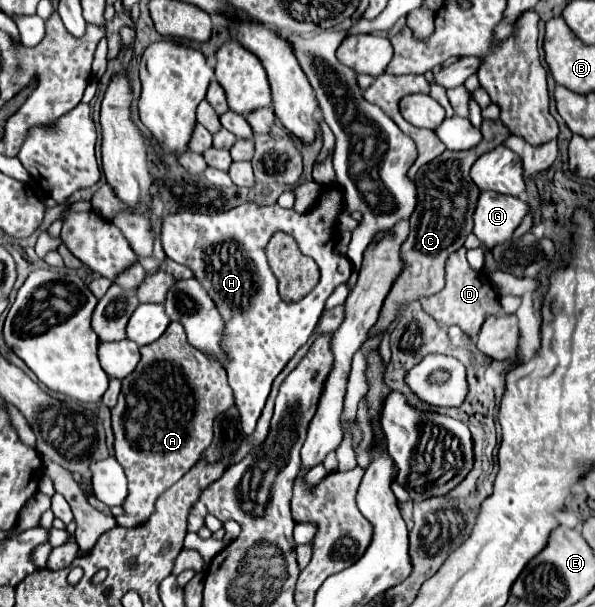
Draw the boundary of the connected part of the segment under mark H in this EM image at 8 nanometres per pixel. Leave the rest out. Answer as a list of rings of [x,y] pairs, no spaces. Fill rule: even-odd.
[[[326,186],[314,206],[304,214],[282,210],[278,204],[258,206],[246,202],[228,212],[178,212],[162,218],[160,238],[166,256],[194,272],[194,278],[206,288],[224,320],[220,346],[226,354],[228,384],[234,390],[246,436],[250,436],[256,428],[256,420],[262,414],[274,378],[316,328],[326,298],[352,274],[350,260],[334,252],[336,236],[340,232],[338,216],[342,210],[342,188]],[[274,232],[286,232],[293,236],[299,250],[310,256],[320,268],[318,286],[300,302],[286,304],[278,294],[278,280],[274,278],[274,272],[270,272],[270,264],[266,260],[266,244]]]

